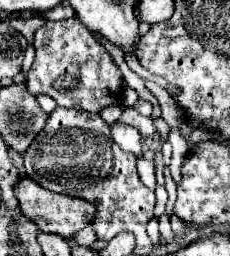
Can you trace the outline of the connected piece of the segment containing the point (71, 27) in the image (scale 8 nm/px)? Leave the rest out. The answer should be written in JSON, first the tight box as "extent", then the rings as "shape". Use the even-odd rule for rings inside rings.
{"extent":[26,18,124,112],"shape":[[[78,18],[46,21],[46,24],[40,26],[34,34],[34,50],[36,50],[36,60],[26,78],[30,94],[34,94],[34,96],[48,94],[62,108],[76,108],[76,110],[86,110],[86,112],[102,112],[104,108],[114,106],[120,100],[122,86],[124,86],[120,68],[116,66],[116,62],[108,54],[108,50],[94,38],[94,34],[90,30],[82,28]],[[64,72],[78,74],[80,84],[76,90],[58,92],[52,88],[52,82]]]}

